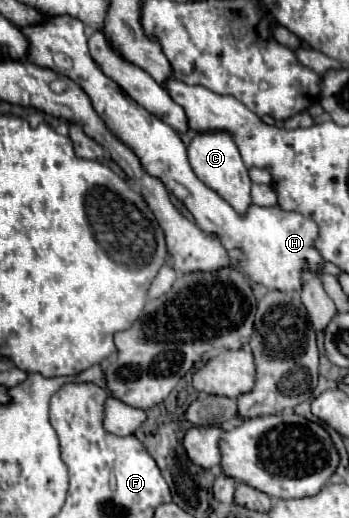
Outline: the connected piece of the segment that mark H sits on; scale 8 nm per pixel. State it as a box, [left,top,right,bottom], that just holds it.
[23,16,323,292]

